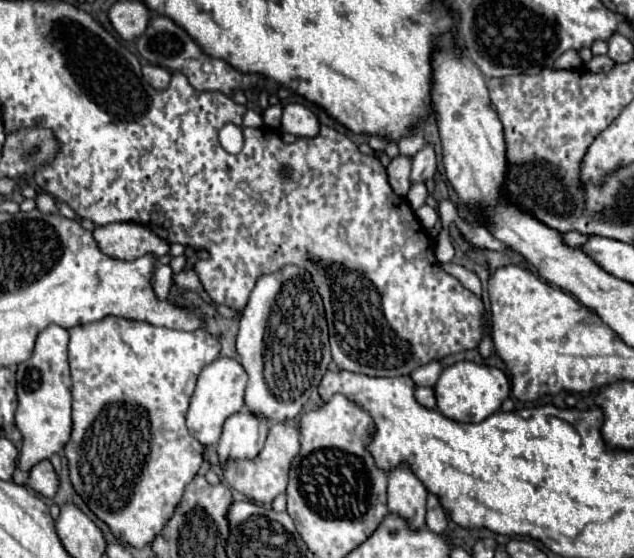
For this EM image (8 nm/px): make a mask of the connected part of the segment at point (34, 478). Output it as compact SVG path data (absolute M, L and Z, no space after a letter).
M41 461L37 463L31 471L29 471L29 481L27 485L39 493L41 497L53 497L57 493L57 475L55 475L55 469L51 465L51 461Z

